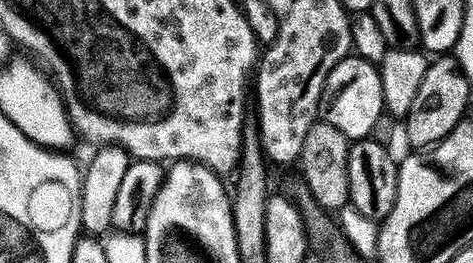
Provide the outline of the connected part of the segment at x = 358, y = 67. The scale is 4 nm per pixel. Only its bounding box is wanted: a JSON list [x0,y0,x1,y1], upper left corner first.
[324,54,386,142]

